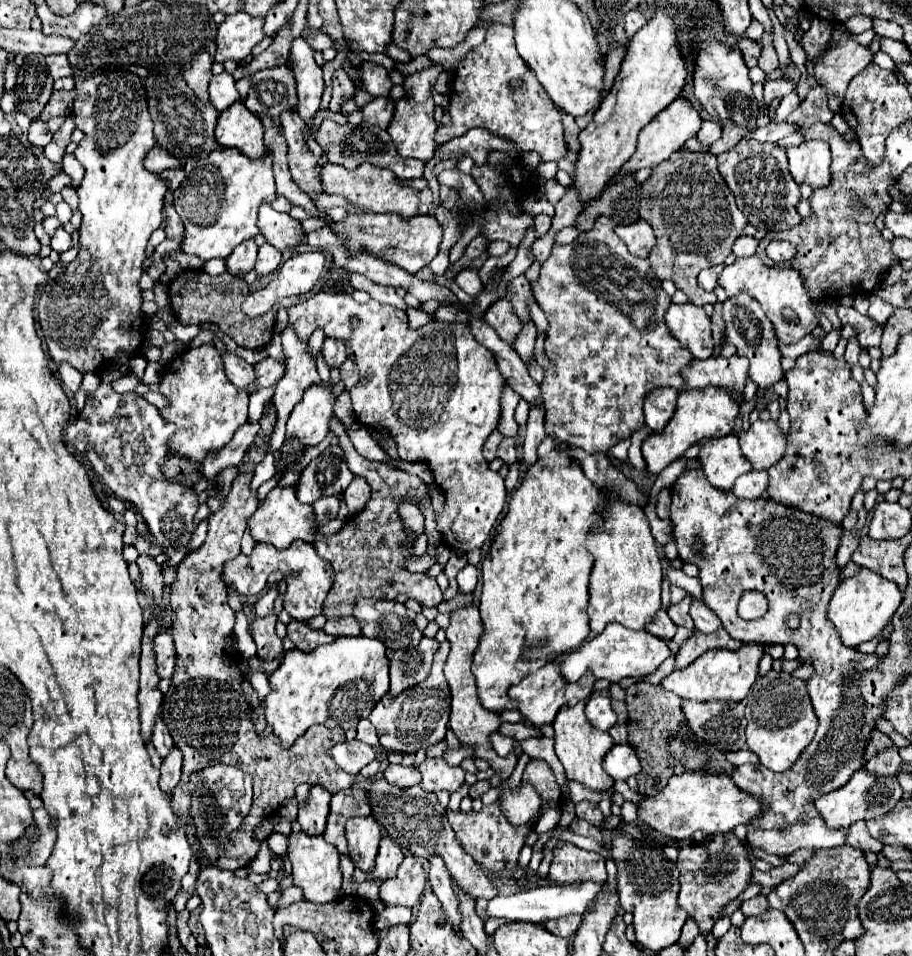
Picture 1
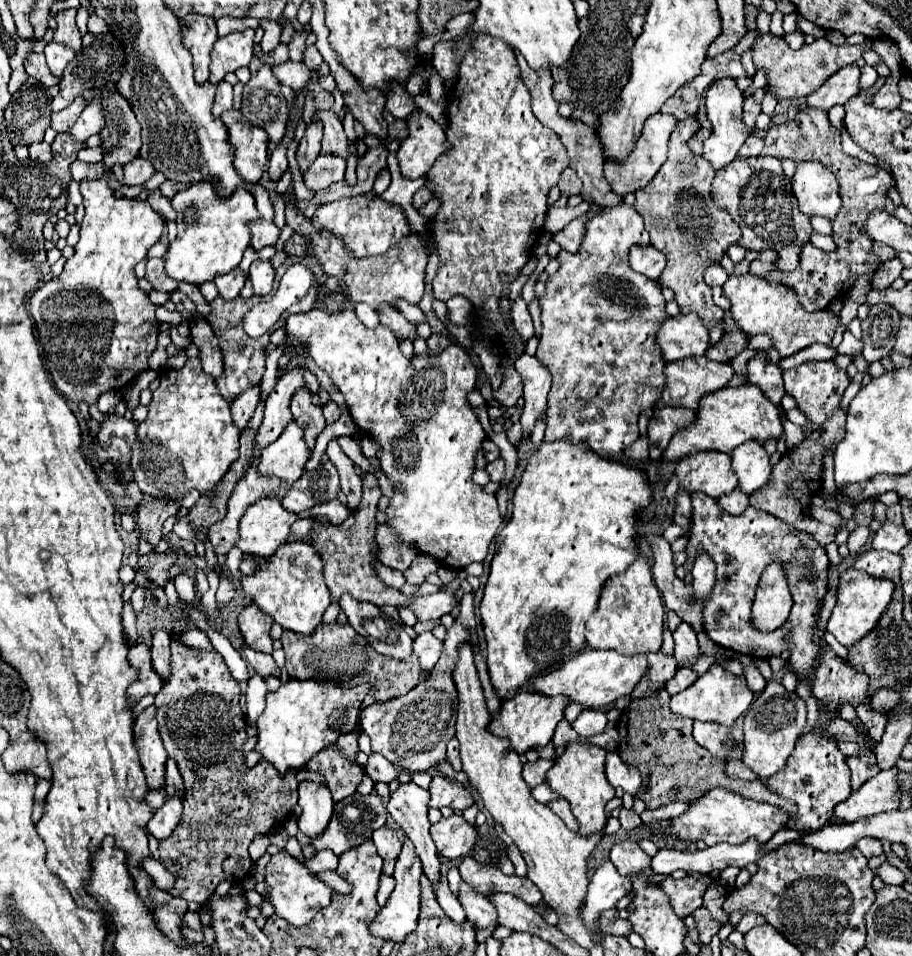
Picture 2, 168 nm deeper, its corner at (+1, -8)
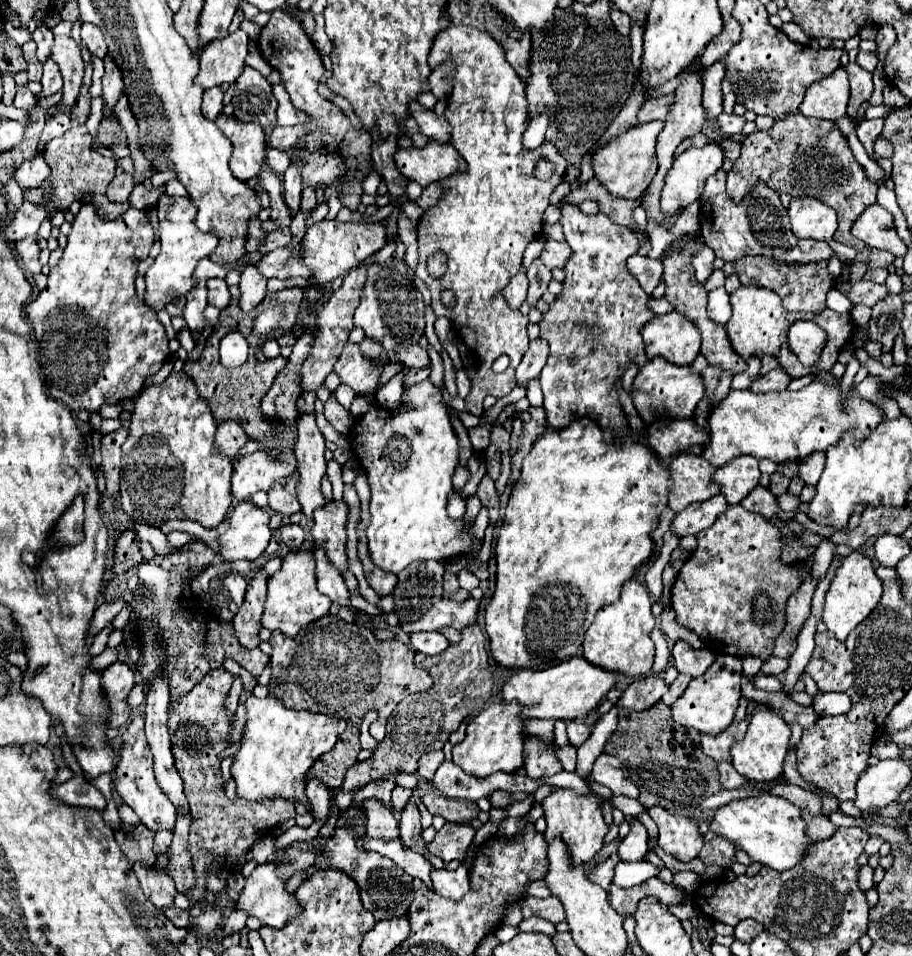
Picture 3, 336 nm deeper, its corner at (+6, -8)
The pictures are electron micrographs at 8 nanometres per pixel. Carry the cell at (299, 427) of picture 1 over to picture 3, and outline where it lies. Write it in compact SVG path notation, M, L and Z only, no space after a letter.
M252 452L232 462L232 494L240 502L248 500L258 490L266 492L272 482L296 474L296 456L292 452L282 452L278 460L266 452Z

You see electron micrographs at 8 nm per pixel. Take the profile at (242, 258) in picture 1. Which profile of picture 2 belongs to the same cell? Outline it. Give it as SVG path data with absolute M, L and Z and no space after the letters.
M235 268L233 272L229 274L223 274L223 276L215 276L213 282L217 284L219 288L219 294L225 298L225 300L233 300L239 296L241 288L245 286L247 282L247 276L241 272L241 268Z

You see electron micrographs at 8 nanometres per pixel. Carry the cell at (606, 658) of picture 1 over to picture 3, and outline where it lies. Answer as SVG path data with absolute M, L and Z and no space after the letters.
M572 658L566 662L560 662L556 666L550 666L548 670L518 670L514 672L502 686L502 700L504 702L520 702L522 704L522 718L532 720L580 720L586 718L592 710L598 708L602 698L608 694L608 690L616 684L614 672L602 670L586 662L584 658Z

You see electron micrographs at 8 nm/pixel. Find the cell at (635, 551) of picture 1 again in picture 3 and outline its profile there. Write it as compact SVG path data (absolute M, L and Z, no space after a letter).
M628 580L622 588L622 594L616 604L604 606L584 638L584 658L608 672L618 672L632 678L644 678L654 664L654 642L650 640L650 632L656 626L656 618L650 612L652 600L644 584L636 580Z

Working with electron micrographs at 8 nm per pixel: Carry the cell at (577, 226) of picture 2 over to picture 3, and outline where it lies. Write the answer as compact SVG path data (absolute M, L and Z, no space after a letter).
M548 238L540 254L540 260L548 270L554 270L554 268L564 268L564 264L568 262L568 256L570 256L570 246L566 242L556 242Z

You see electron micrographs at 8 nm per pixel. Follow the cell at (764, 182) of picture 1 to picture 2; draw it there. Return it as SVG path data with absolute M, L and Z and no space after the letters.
M737 156L731 164L727 164L725 168L717 170L715 180L713 180L713 198L719 206L723 206L731 218L741 226L741 240L739 244L745 246L747 250L781 250L787 244L795 244L795 246L803 246L809 240L811 234L811 224L809 224L809 216L805 216L799 208L797 208L797 198L793 196L791 190L791 180L783 174L781 168L781 160L773 158L773 156L751 156L751 158L743 158Z

